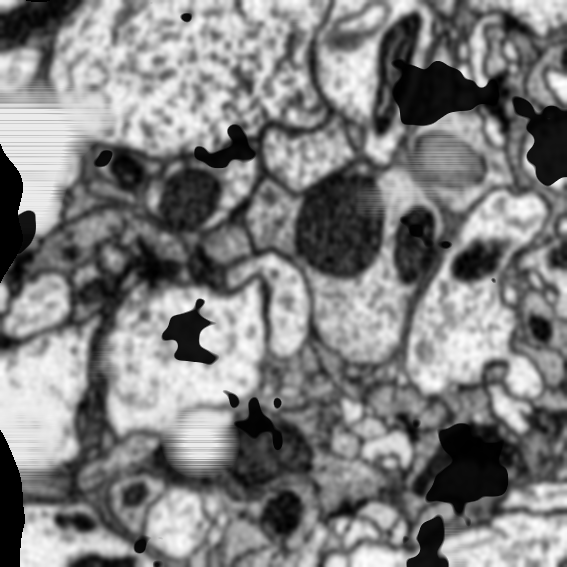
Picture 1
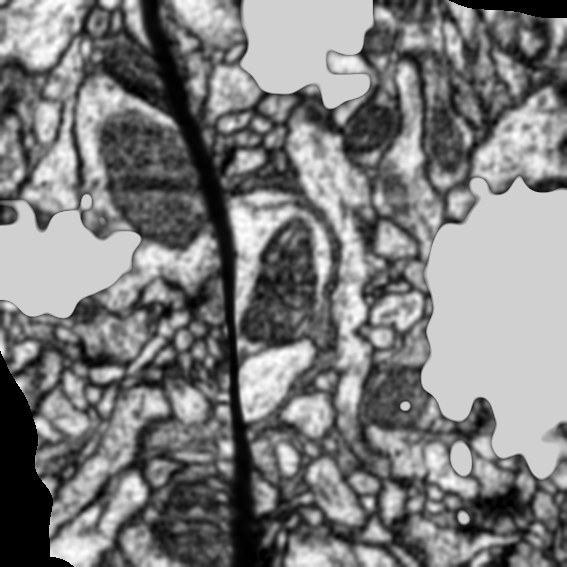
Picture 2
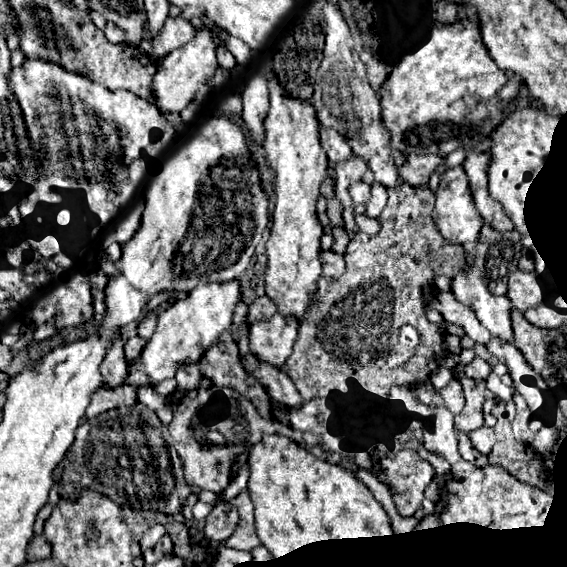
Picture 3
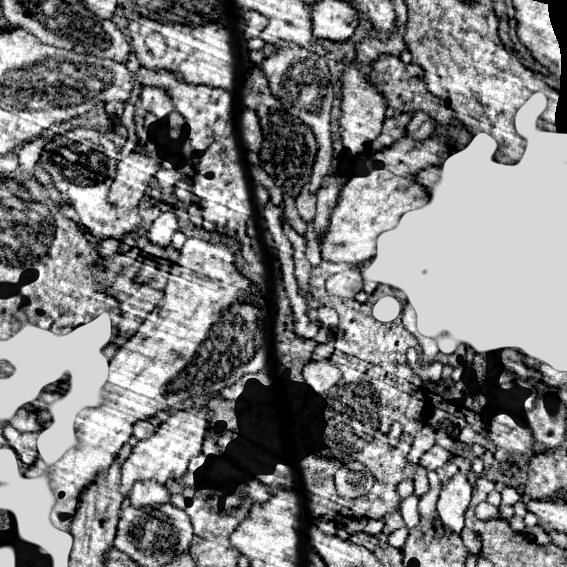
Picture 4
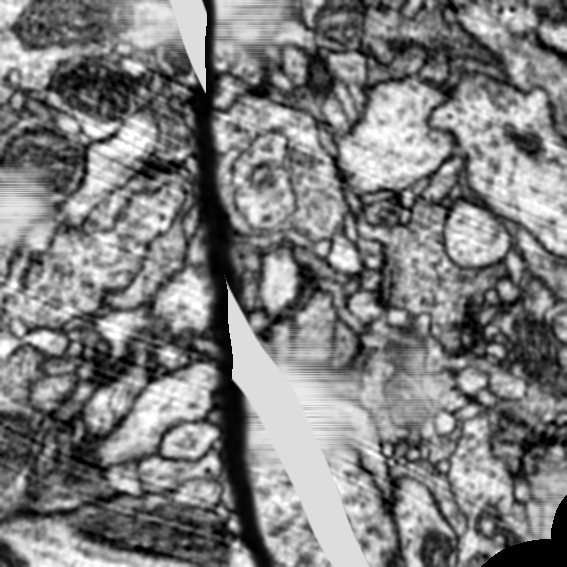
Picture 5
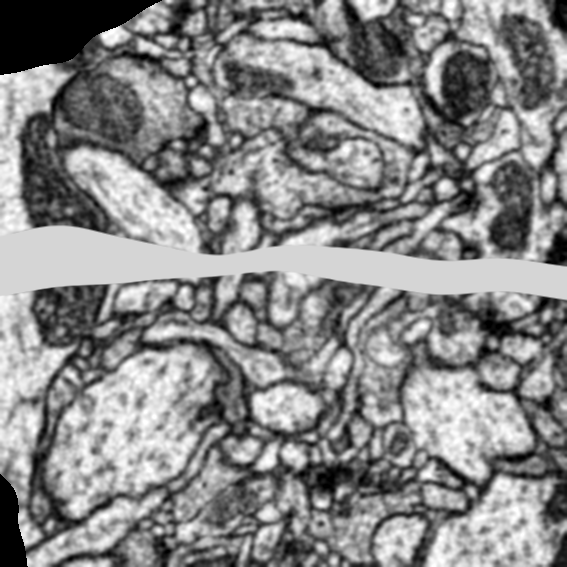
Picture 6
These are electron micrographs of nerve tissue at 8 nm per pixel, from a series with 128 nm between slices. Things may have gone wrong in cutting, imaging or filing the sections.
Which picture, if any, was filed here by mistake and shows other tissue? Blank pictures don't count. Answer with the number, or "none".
1

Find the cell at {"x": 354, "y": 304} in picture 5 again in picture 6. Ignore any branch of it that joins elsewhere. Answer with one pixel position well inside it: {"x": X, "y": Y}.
{"x": 295, "y": 457}

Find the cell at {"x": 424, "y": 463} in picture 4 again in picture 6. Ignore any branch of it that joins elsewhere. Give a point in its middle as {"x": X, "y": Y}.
{"x": 267, "y": 537}

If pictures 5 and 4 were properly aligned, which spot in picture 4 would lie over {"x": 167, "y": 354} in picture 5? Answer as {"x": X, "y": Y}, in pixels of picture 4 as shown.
{"x": 135, "y": 416}

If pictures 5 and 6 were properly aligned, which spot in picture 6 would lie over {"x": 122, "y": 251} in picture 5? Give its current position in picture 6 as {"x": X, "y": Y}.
{"x": 309, "y": 158}

